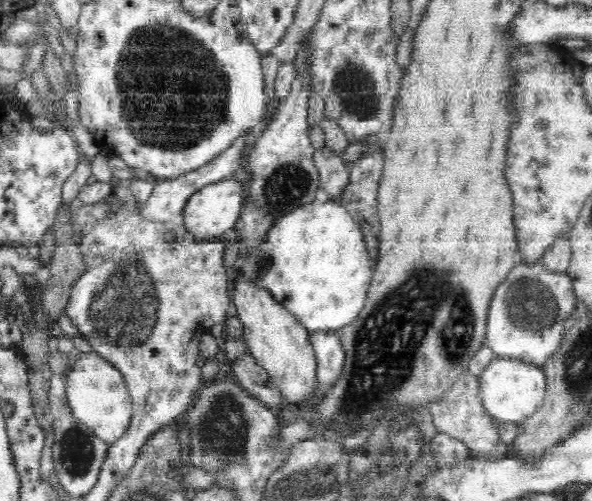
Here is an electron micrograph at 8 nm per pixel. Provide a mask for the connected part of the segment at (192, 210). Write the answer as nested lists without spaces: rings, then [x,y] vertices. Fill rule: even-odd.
[[[226,178],[202,187],[192,197],[189,197],[185,209],[185,225],[191,234],[198,238],[218,237],[218,240],[226,233],[232,232],[238,217],[241,216],[242,208],[245,207],[245,195],[248,185],[244,185],[236,179]]]

